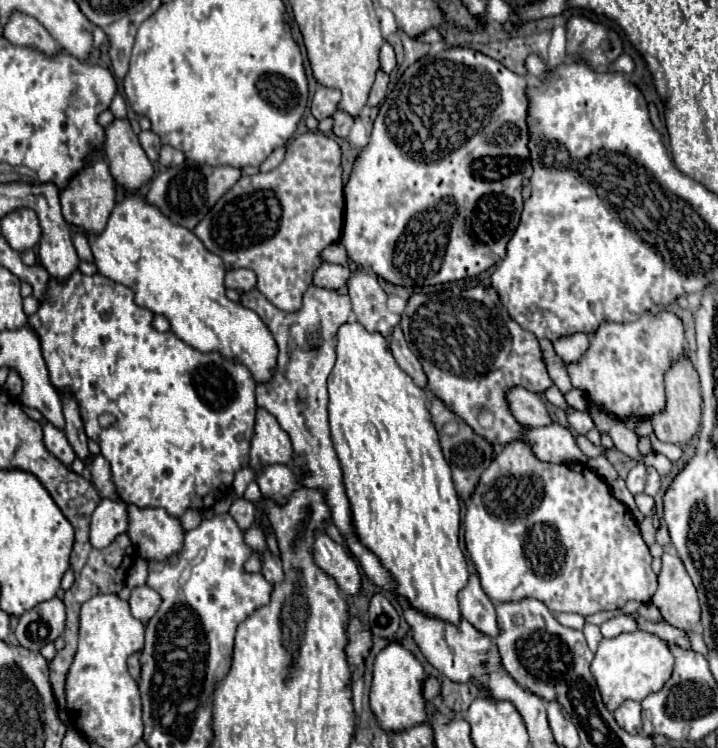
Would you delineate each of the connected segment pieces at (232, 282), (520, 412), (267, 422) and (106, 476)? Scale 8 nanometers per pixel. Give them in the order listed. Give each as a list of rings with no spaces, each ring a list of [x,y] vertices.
[[[236,268],[236,270],[228,270],[226,278],[224,278],[224,286],[226,288],[234,288],[240,294],[248,292],[256,286],[256,274],[250,268]]]
[[[514,388],[508,392],[508,402],[510,402],[510,410],[512,410],[514,418],[520,424],[532,426],[532,428],[552,424],[550,412],[538,394],[528,392],[524,388]]]
[[[256,408],[256,424],[250,446],[250,466],[260,472],[268,464],[292,464],[292,444],[278,420],[264,408]]]
[[[96,456],[92,460],[92,464],[86,466],[86,468],[88,468],[88,476],[90,476],[92,484],[98,488],[100,496],[104,496],[104,498],[118,498],[116,490],[114,490],[114,484],[110,480],[110,464],[106,462],[104,456]]]

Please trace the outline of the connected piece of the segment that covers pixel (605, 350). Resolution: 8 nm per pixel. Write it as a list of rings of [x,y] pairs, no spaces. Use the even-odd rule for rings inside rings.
[[[662,310],[656,316],[644,312],[638,320],[626,324],[602,322],[590,334],[590,346],[580,360],[564,362],[564,368],[568,370],[572,386],[586,396],[588,406],[612,414],[620,422],[630,416],[652,418],[666,408],[664,374],[680,360],[686,348],[684,324],[674,312]]]

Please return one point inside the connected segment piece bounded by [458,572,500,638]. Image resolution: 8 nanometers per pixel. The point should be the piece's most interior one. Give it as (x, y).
(476, 607)

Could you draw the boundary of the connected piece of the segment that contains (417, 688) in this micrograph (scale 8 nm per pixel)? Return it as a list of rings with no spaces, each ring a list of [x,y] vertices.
[[[390,642],[374,660],[374,680],[370,690],[370,708],[386,732],[400,732],[424,722],[424,696],[422,686],[426,672],[418,658],[398,642]]]

